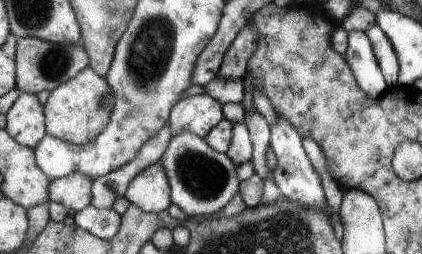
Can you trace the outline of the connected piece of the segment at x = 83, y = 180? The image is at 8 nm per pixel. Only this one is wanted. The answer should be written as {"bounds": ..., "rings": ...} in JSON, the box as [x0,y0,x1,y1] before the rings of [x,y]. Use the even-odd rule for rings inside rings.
{"bounds":[49,171,93,213],"rings":[[[75,171],[69,176],[51,179],[49,197],[77,213],[91,204],[93,183],[88,176]]]}

